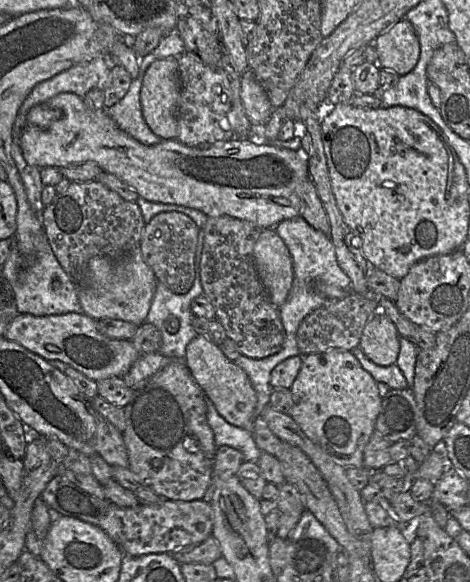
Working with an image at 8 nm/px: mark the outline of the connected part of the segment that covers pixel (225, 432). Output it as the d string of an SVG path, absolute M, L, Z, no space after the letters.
M206 395L205 402L207 421L213 430L216 447L221 445L231 446L243 454L245 461L258 462L261 450L257 447L251 430L227 422Z

